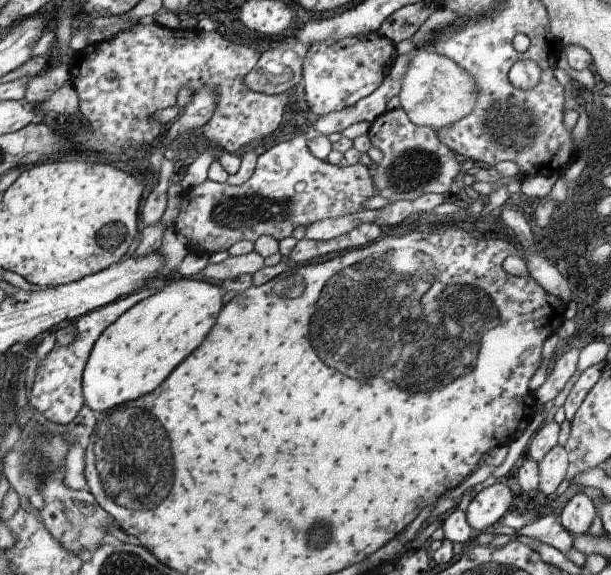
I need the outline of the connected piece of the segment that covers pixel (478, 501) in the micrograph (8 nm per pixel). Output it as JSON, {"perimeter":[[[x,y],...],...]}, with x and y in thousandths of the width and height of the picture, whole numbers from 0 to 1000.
{"perimeter":[[[818,838],[784,854],[764,882],[764,910],[781,927],[792,925],[835,889],[840,861],[841,856]]]}

